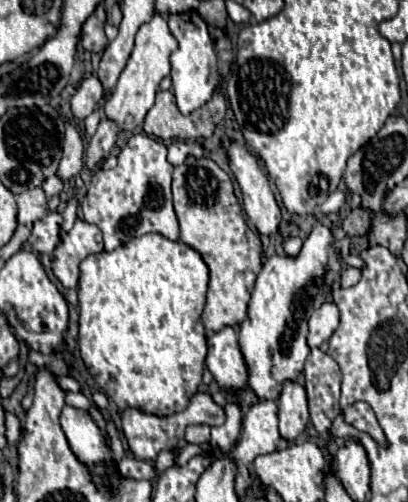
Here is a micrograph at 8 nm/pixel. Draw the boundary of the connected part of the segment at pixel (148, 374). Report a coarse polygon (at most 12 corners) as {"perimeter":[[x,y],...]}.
{"perimeter":[[157,233],[89,255],[79,351],[117,405],[201,385],[209,269]]}

